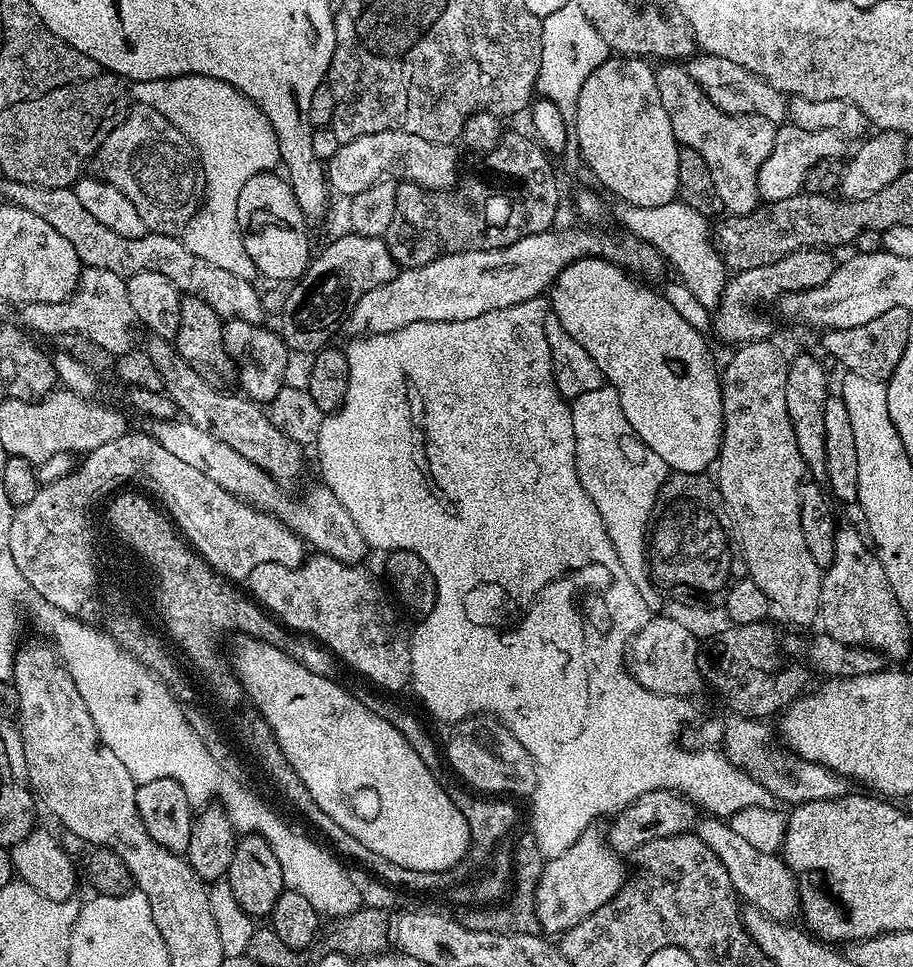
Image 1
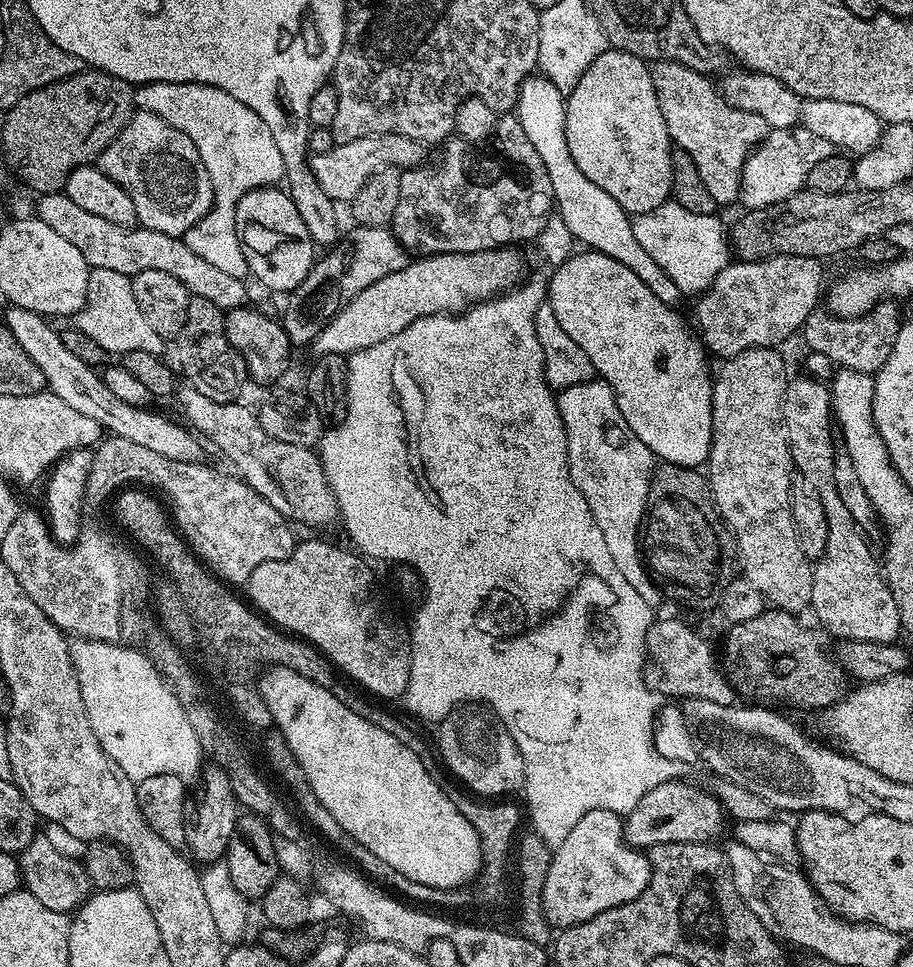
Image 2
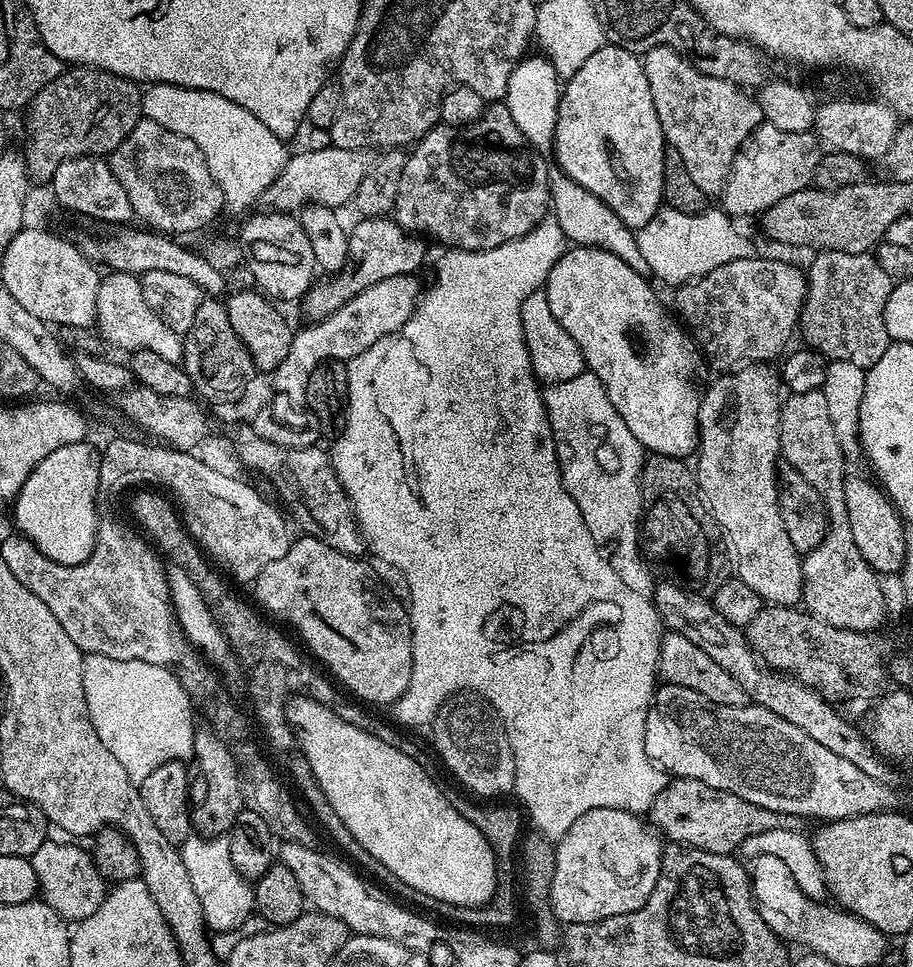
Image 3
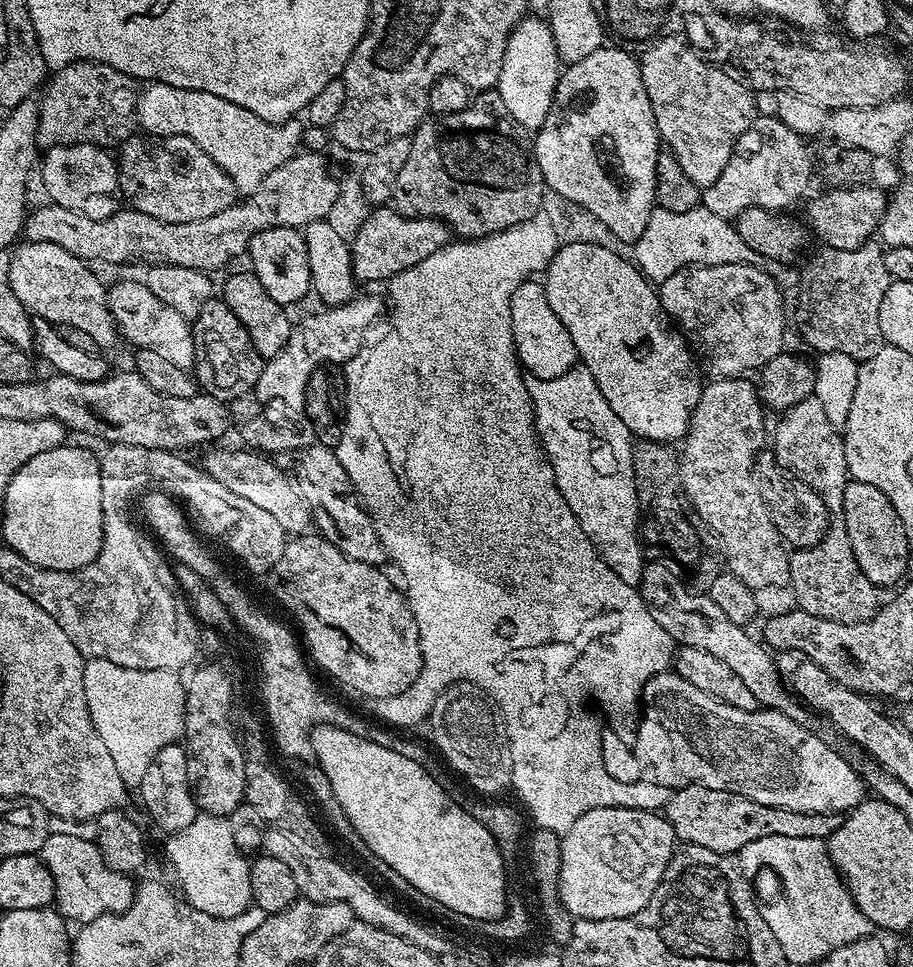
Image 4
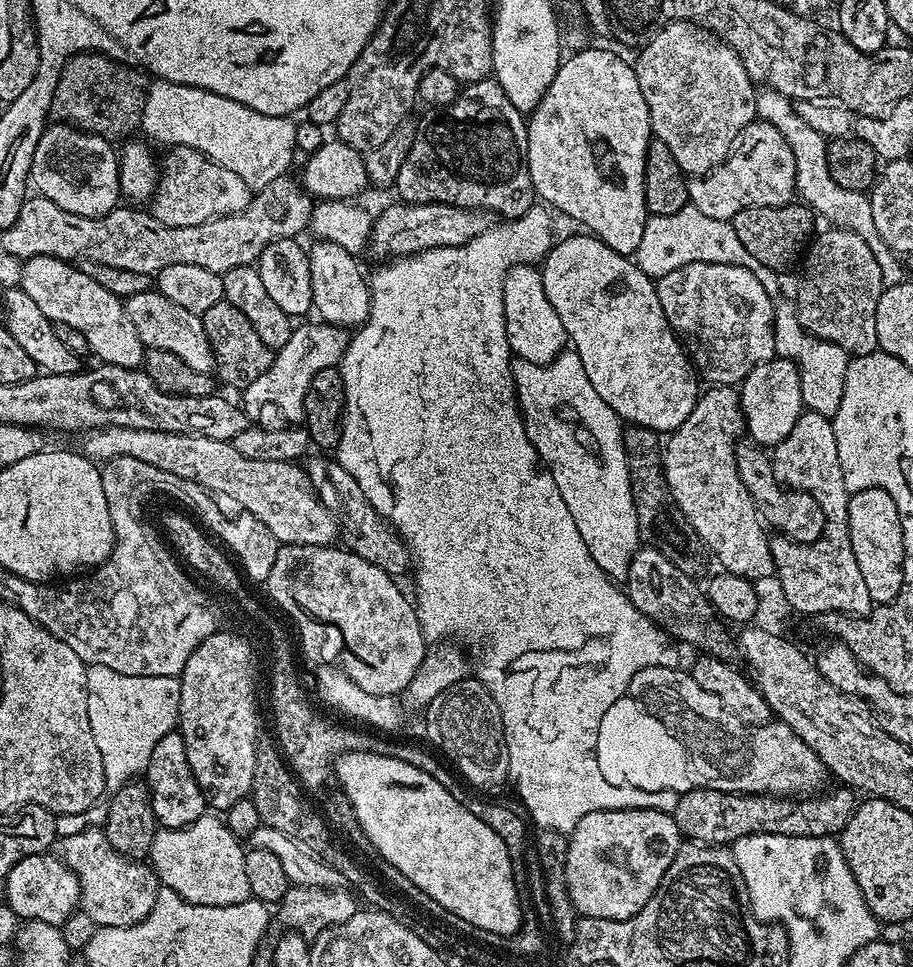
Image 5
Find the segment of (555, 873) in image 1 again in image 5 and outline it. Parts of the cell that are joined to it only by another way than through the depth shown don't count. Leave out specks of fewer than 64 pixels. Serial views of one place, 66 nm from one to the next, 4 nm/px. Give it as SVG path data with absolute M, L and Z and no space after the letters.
M619 808L586 814L568 836L566 850L566 886L577 913L607 920L625 920L638 914L658 890L681 846L682 837L675 815L659 812L656 808Z

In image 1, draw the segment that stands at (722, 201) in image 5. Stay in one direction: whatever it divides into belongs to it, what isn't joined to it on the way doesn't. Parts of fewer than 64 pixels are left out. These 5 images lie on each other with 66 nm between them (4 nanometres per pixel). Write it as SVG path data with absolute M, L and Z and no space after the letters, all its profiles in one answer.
M790 122L779 125L774 138L774 150L770 150L770 158L762 162L762 170L758 170L761 201L797 196L804 187L804 179L810 166L823 160L841 159L845 155L844 144L846 144L845 137L839 136L836 130L802 130Z

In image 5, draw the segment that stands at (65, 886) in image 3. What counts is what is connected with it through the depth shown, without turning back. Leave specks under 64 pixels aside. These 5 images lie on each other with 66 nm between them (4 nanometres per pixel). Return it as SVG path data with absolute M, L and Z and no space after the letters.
M99 827L84 828L81 832L70 833L69 836L61 835L54 845L54 852L60 857L60 861L76 875L76 881L80 887L80 908L93 920L93 925L102 928L134 926L152 909L154 898L162 886L155 870L144 860L131 860L129 856L118 854L118 850L110 846L106 834Z

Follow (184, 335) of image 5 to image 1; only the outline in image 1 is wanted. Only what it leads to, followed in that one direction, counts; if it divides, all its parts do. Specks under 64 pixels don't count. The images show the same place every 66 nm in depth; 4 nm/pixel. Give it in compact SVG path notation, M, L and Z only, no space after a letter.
M85 267L71 296L62 302L30 302L19 312L19 323L37 337L82 334L90 338L90 342L98 342L98 346L110 350L114 358L126 354L134 346L132 327L137 327L138 321L130 306L130 294L126 294L126 279L114 274L114 270Z

